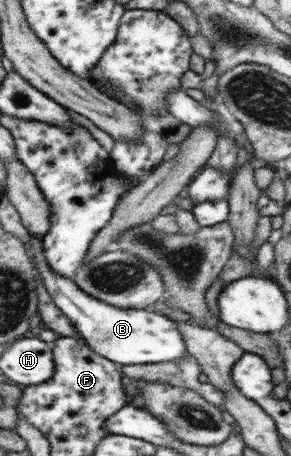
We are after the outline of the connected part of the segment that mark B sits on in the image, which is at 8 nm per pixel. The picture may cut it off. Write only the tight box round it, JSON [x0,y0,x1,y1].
[27,234,188,364]

